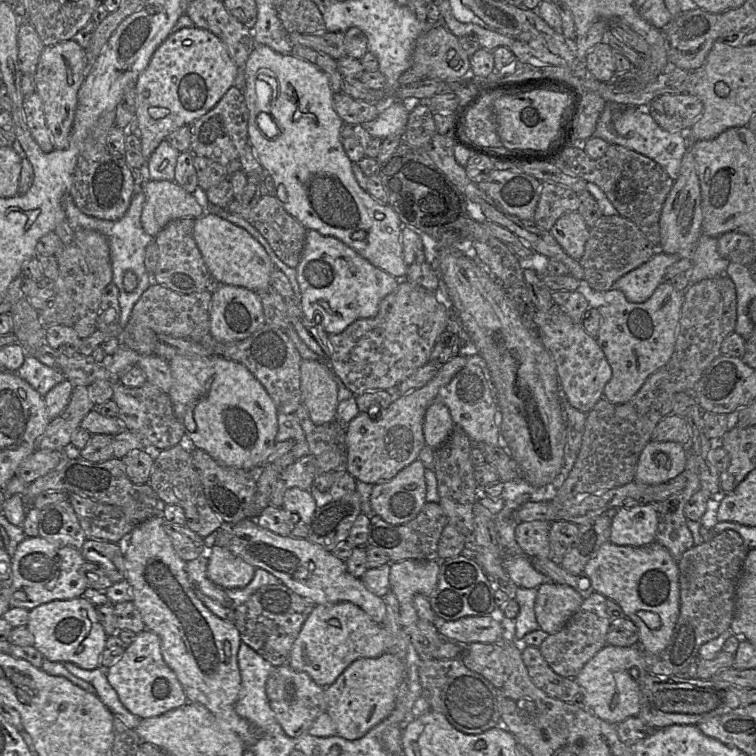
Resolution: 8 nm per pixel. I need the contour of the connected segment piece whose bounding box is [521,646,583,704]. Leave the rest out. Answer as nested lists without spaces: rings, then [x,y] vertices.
[[[522,646],[521,656],[533,684],[548,696],[571,704],[581,704],[582,688],[573,678],[556,674],[544,660],[538,647]]]

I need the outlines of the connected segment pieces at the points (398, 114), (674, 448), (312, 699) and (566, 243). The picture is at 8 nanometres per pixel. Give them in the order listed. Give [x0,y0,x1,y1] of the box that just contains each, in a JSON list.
[[361,101,410,140],[634,441,687,485],[266,664,326,738],[550,211,590,260]]

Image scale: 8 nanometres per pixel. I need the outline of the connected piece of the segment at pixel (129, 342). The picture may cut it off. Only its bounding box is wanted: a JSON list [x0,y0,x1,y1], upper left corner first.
[120,284,212,356]

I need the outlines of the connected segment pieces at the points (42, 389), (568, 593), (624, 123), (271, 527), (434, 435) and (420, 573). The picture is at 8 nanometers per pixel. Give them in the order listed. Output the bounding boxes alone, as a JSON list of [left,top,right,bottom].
[[16,356,69,397],[534,584,583,635],[593,102,689,181],[255,505,308,539],[423,401,455,448],[390,560,439,631]]

